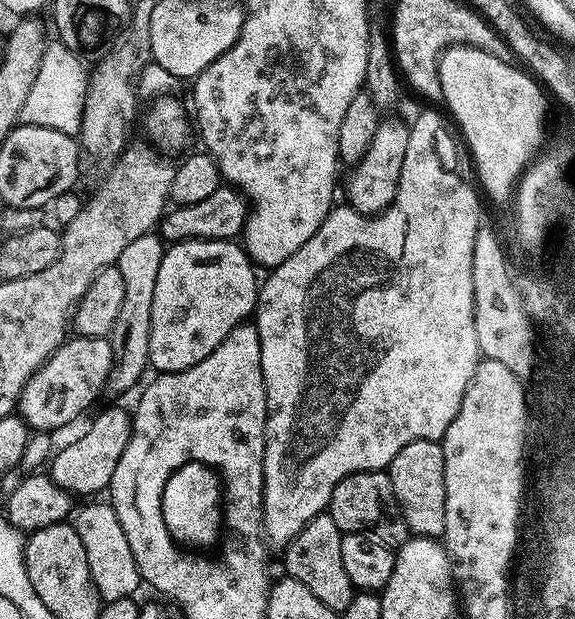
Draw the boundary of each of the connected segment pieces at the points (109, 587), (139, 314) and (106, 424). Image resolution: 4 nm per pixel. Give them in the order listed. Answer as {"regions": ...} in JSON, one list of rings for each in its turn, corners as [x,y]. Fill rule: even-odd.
{"regions":[[[[96,502],[85,503],[88,505],[75,513],[74,527],[82,538],[84,557],[88,559],[88,569],[92,572],[92,581],[96,584],[100,599],[107,602],[127,596],[135,597],[136,591],[142,588],[142,581],[130,550],[130,542],[126,542],[126,533],[122,531],[122,522],[118,522],[118,514],[111,503],[92,503]]],[[[149,234],[142,238],[134,238],[126,250],[122,250],[118,267],[122,274],[122,282],[126,282],[126,298],[122,302],[122,310],[112,327],[112,369],[108,375],[107,391],[124,392],[132,388],[140,380],[144,368],[149,367],[148,351],[150,350],[150,306],[154,306],[154,282],[158,282],[158,266],[162,266],[162,258],[166,244],[159,235]]],[[[104,408],[92,420],[92,425],[81,434],[77,440],[72,440],[56,457],[52,460],[52,469],[50,475],[52,481],[58,486],[62,486],[62,490],[71,492],[73,497],[88,496],[84,498],[92,498],[95,492],[103,493],[108,487],[110,478],[114,478],[114,466],[118,466],[118,458],[122,458],[122,450],[126,450],[126,446],[132,437],[132,417],[129,409],[124,408]]]]}

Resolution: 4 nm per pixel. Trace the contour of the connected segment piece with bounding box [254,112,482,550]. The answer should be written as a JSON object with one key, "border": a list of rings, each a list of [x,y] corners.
{"border":[[[424,112],[416,121],[411,121],[402,178],[392,205],[379,216],[363,216],[347,206],[333,207],[322,226],[318,226],[314,238],[310,238],[302,250],[290,254],[286,262],[271,269],[259,285],[254,323],[262,350],[262,378],[268,407],[264,427],[264,535],[273,549],[283,549],[311,520],[327,509],[330,494],[334,494],[334,486],[338,486],[342,478],[355,472],[387,469],[398,450],[415,440],[443,441],[450,422],[454,422],[460,412],[462,398],[482,359],[478,333],[474,330],[474,238],[482,226],[481,197],[475,187],[472,189],[440,161],[440,152],[436,149],[439,132],[440,116],[436,112]]]}

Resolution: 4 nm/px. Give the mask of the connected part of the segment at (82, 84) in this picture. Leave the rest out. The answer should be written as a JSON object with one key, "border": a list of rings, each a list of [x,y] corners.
{"border":[[[58,38],[45,43],[42,67],[38,69],[38,78],[34,78],[34,86],[30,86],[30,95],[20,111],[19,123],[46,126],[71,137],[79,133],[90,75],[87,67],[80,68],[80,60],[78,53],[67,48]]]}

